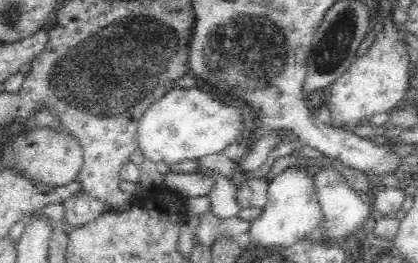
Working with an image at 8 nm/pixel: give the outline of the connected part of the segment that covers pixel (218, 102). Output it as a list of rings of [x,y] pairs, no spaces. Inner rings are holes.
[[[199,86],[171,88],[143,114],[136,135],[137,150],[141,150],[148,161],[165,163],[167,166],[222,153],[243,132],[241,106],[237,106],[233,100],[225,104],[223,98],[224,95]]]

